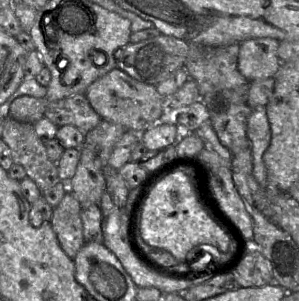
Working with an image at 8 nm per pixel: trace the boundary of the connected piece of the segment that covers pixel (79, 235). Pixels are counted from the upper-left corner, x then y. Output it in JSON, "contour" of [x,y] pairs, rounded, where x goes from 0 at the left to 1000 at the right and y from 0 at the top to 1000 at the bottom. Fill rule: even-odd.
{"contour":[[[227,635],[197,681],[177,694],[167,731],[207,831],[241,864],[284,811],[271,691],[264,668]]]}

